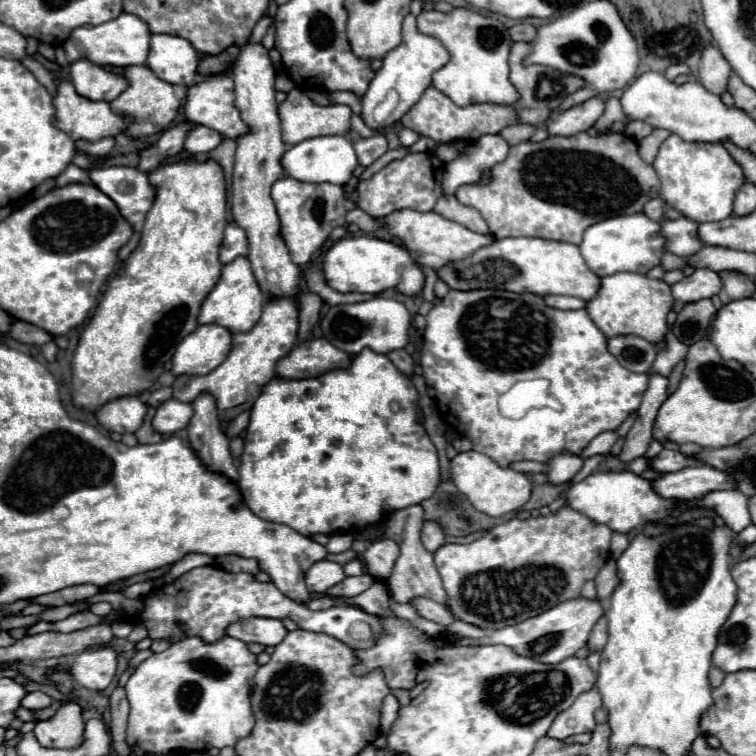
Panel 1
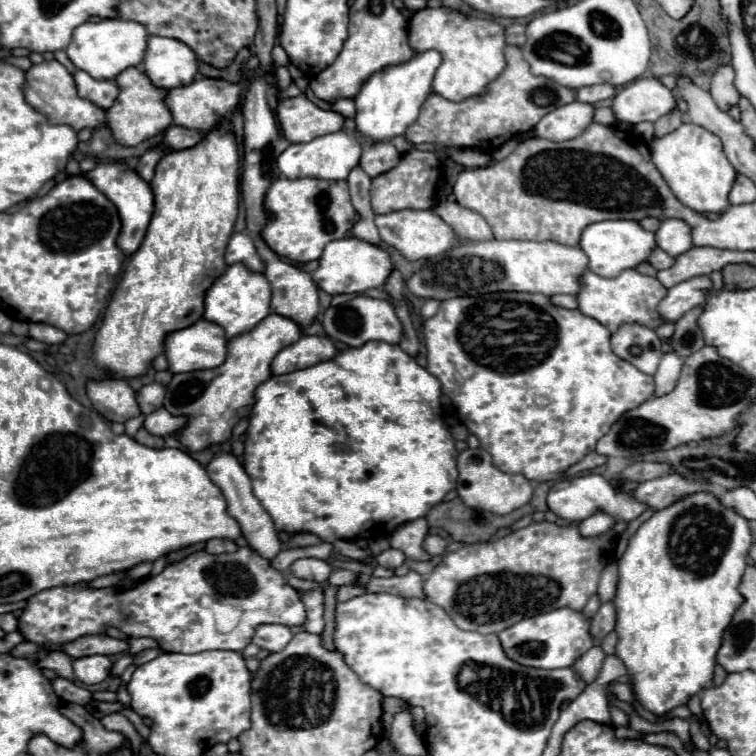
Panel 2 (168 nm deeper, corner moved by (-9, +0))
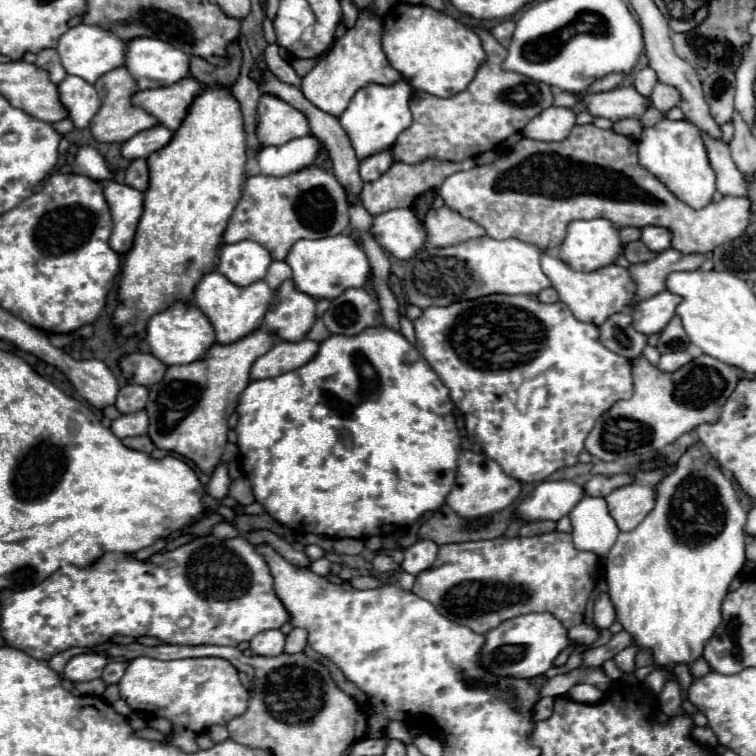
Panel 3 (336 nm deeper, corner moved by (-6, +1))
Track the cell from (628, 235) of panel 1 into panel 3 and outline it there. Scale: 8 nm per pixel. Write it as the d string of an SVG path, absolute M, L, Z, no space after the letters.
M594 218L570 222L558 256L572 270L592 272L606 264L614 264L622 252L624 244L612 222L606 218Z

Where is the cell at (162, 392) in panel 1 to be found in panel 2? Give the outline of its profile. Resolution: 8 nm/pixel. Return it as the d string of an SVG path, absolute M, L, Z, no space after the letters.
M151 383L151 385L145 385L139 393L137 393L137 401L139 401L139 407L143 411L143 415L149 415L153 413L155 409L159 409L163 405L163 399L165 399L165 387L161 383Z

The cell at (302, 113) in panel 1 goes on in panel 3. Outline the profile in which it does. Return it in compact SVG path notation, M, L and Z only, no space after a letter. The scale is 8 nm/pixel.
M270 94L260 96L256 112L256 136L260 146L282 146L310 134L306 116Z

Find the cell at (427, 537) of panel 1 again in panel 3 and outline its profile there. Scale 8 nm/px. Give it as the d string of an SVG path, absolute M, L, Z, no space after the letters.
M418 540L410 548L404 550L404 562L400 564L400 570L408 574L420 574L422 570L430 568L436 560L438 546L430 540Z

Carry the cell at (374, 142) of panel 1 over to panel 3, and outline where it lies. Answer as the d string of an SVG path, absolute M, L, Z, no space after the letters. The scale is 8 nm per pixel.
M390 150L374 154L374 156L366 158L366 160L362 160L360 162L360 178L362 178L362 182L374 182L374 180L378 180L392 166L392 162L394 160L392 160Z

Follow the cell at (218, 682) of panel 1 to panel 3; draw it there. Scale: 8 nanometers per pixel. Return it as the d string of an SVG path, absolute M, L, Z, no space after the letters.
M140 656L130 660L126 674L118 682L118 688L122 700L126 700L126 704L132 710L152 712L156 716L168 718L174 726L168 744L174 744L184 752L196 752L196 736L202 734L206 728L210 728L212 724L226 724L228 720L244 714L248 708L248 692L238 678L238 670L224 658L186 658L186 660L164 662L164 660Z

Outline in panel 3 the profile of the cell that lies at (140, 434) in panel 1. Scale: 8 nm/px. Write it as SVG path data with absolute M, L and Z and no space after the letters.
M134 436L134 438L124 438L124 440L122 440L122 444L124 444L126 448L140 450L140 452L146 452L146 454L150 454L150 452L154 450L154 444L152 444L152 440L150 440L148 436Z

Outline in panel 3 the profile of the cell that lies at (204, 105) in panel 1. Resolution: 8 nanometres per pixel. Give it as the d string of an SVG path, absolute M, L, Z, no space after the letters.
M182 78L180 82L166 88L150 88L134 92L132 104L146 110L162 126L174 132L182 124L190 102L200 90L202 86L194 78Z

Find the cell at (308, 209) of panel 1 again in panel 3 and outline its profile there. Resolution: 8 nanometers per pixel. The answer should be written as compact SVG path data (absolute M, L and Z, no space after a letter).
M306 166L288 176L250 176L244 184L242 200L238 202L230 224L222 236L224 244L254 240L270 250L274 260L284 260L290 246L300 238L324 238L342 234L350 226L348 202L344 186L332 172L320 166Z

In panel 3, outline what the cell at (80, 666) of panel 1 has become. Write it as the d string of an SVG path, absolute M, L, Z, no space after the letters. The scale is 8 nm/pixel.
M80 654L80 656L74 656L62 676L72 680L72 682L88 682L88 680L96 680L100 678L104 666L108 664L108 658L106 656L100 656L100 654Z

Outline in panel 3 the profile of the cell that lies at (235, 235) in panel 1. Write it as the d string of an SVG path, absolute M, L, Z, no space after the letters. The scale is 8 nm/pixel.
M242 240L222 246L216 270L236 286L250 286L266 276L270 262L270 252L264 246L252 240Z

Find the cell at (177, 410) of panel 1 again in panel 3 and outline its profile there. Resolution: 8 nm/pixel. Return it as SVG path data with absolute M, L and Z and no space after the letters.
M144 410L134 412L134 414L122 414L116 420L112 420L110 430L114 436L118 438L126 438L126 436L140 436L146 434L148 430L148 416Z

